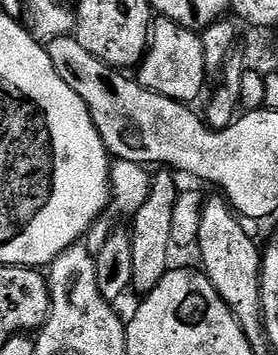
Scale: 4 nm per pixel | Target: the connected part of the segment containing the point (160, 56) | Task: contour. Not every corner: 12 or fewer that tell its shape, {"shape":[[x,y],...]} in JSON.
{"shape":[[162,16],[137,67],[145,89],[193,103],[209,71],[203,39]]}

